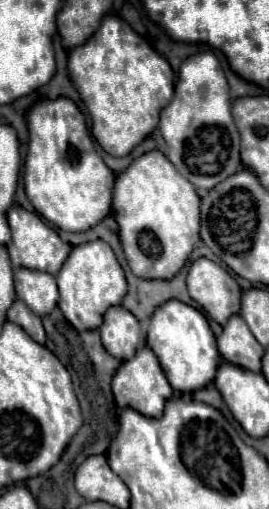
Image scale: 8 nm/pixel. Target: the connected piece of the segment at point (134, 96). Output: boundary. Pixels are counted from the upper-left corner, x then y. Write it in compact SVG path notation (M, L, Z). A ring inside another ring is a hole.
M105 16L99 30L69 54L69 76L91 114L93 136L111 156L127 156L159 124L159 112L173 96L173 70L129 24Z

